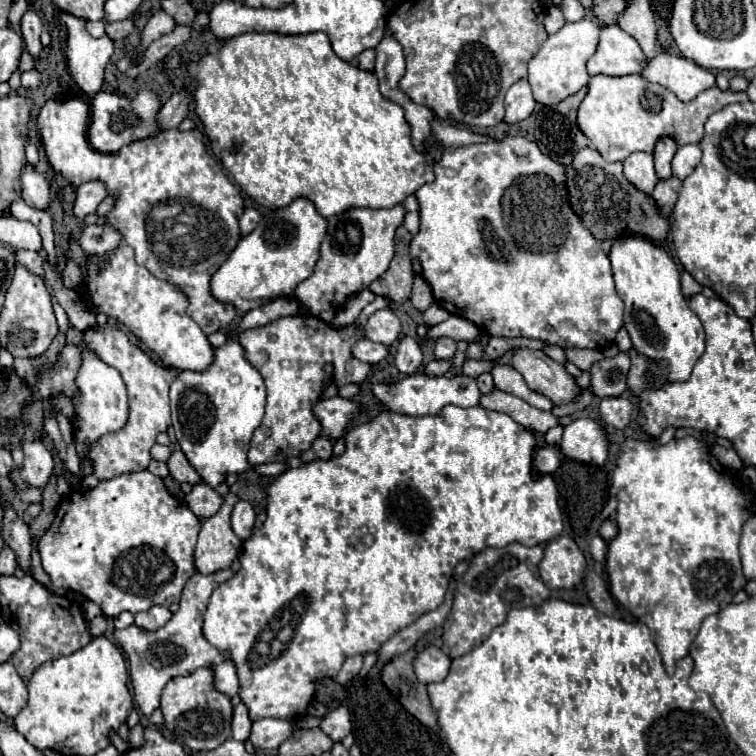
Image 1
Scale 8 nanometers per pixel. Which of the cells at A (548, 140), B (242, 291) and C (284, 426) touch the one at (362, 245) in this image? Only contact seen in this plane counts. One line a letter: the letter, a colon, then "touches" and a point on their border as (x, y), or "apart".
A: apart
B: touches (317, 259)
C: touches (310, 314)

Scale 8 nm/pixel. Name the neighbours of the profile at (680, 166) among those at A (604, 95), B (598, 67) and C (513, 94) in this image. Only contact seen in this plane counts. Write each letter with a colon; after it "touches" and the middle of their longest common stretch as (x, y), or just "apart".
A: touches (688, 143)
B: apart
C: apart

